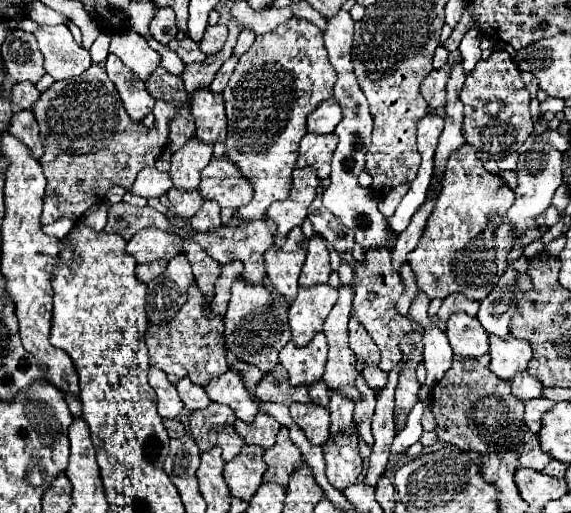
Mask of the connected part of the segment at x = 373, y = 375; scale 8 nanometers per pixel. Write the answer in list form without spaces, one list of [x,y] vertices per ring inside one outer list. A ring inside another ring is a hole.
[[[365,367],[365,369],[361,371],[361,375],[365,377],[365,381],[369,383],[369,387],[371,387],[375,393],[379,393],[379,391],[385,387],[385,383],[387,383],[387,373],[381,371],[379,367]]]

